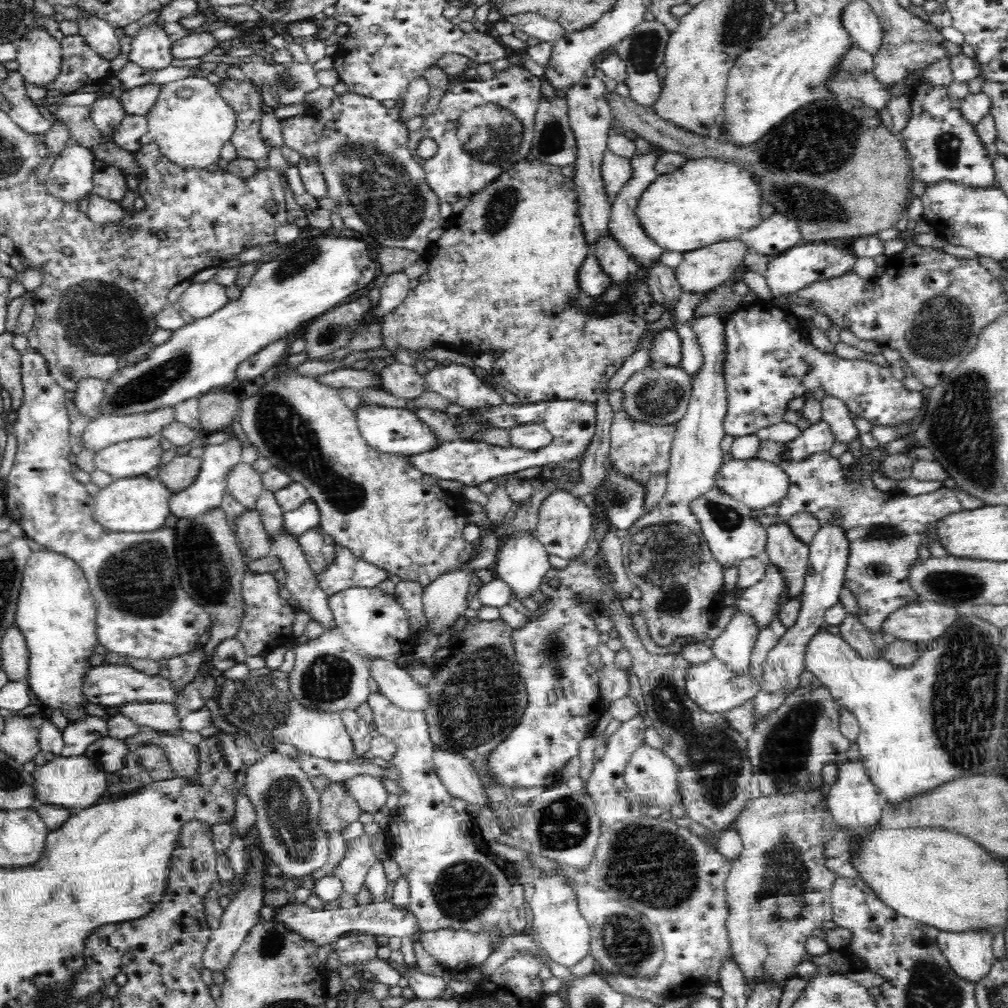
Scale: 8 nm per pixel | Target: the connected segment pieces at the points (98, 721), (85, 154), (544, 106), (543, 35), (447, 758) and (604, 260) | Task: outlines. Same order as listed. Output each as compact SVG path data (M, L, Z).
M88 716L84 720L70 722L63 728L64 746L62 756L80 756L87 748L100 737L109 734L107 719L97 716Z
M82 144L66 146L46 177L47 190L59 198L78 203L92 196L95 155Z
M542 96L535 115L532 149L527 158L563 167L573 164L577 152L567 100L555 97L548 101Z
M520 13L506 19L514 24L516 30L522 30L542 42L556 43L562 36L566 36L566 29L561 24L536 13Z
M433 745L432 758L440 780L454 798L463 798L467 804L482 805L488 810L489 798L484 783L466 757L444 752Z
M610 233L596 239L593 248L592 252L598 257L600 267L610 275L610 287L627 280L633 272L630 257Z

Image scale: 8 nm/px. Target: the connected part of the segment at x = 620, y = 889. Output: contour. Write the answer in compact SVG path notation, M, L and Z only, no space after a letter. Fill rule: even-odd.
M639 712L628 722L622 723L608 738L604 755L594 762L590 778L585 784L585 792L594 801L596 812L600 817L601 834L593 859L580 876L588 885L594 885L612 895L621 904L644 914L658 927L664 943L665 955L655 977L647 980L647 978L628 977L622 974L603 975L606 982L617 993L622 993L626 998L628 996L642 998L659 1007L666 1000L685 996L701 984L716 983L719 986L720 968L733 956L727 931L729 908L725 891L725 882L732 863L722 854L716 853L714 845L711 846L708 841L675 824L674 818L664 821L659 817L646 815L644 810L648 806L642 805L638 797L625 784L622 776L625 762L638 745L646 743L644 736L646 728L644 714Z

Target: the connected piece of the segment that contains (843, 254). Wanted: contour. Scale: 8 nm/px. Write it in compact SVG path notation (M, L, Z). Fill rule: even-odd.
M802 242L798 246L793 246L783 253L770 257L765 272L769 294L776 299L780 294L796 294L799 290L806 289L808 285L812 285L816 281L830 281L849 270L853 270L856 259L852 246L838 247L824 242Z

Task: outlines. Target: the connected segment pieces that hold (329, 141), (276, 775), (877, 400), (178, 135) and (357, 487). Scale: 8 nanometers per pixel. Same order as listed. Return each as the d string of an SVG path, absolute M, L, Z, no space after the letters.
M345 92L316 116L294 116L282 121L284 144L300 153L301 158L315 158L326 178L326 197L336 203L347 228L374 238L382 247L408 248L423 257L430 246L428 234L440 224L440 200L426 182L424 169L407 146L409 131L403 120L403 107L386 108L374 99Z
M275 750L271 751L270 754L258 756L245 771L243 791L254 806L258 839L261 841L263 850L266 852L273 869L280 868L282 872L286 872L292 878L295 876L307 878L315 870L326 864L332 835L322 833L318 827L317 814L321 806L320 791L312 785L308 773L304 772L304 769L294 759Z
M756 300L747 308L737 310L726 325L727 354L723 362L725 387L727 390L728 408L723 427L726 434L733 437L754 434L760 428L772 426L783 421L784 413L793 398L804 396L821 388L824 394L835 396L842 401L857 417L866 418L873 426L898 426L904 422L914 422L922 414L924 396L922 391L904 387L903 381L896 379L890 366L863 359L844 359L836 354L828 354L812 345L810 335L802 317L790 309L778 307L770 300Z
M186 77L163 85L157 102L145 117L153 142L170 162L182 167L205 167L216 164L226 142L236 130L236 112L224 100L219 88L207 78Z
M300 372L286 376L286 380L267 382L254 396L239 402L236 426L244 438L258 449L260 457L270 460L272 467L288 471L294 482L299 482L307 488L310 498L314 499L316 506L319 507L321 530L332 537L335 545L348 548L357 558L378 566L388 573L395 574L402 580L418 582L425 588L430 586L432 582L435 582L436 578L458 570L460 565L464 565L471 560L473 552L472 544L466 542L462 536L462 531L468 523L466 521L466 510L460 497L450 494L438 486L438 477L429 476L429 474L422 473L418 469L411 468L411 466L405 464L405 460L403 460L404 455L383 453L368 445L366 439L358 430L354 411L346 407L346 403L340 398L338 388L322 383L319 379Z

